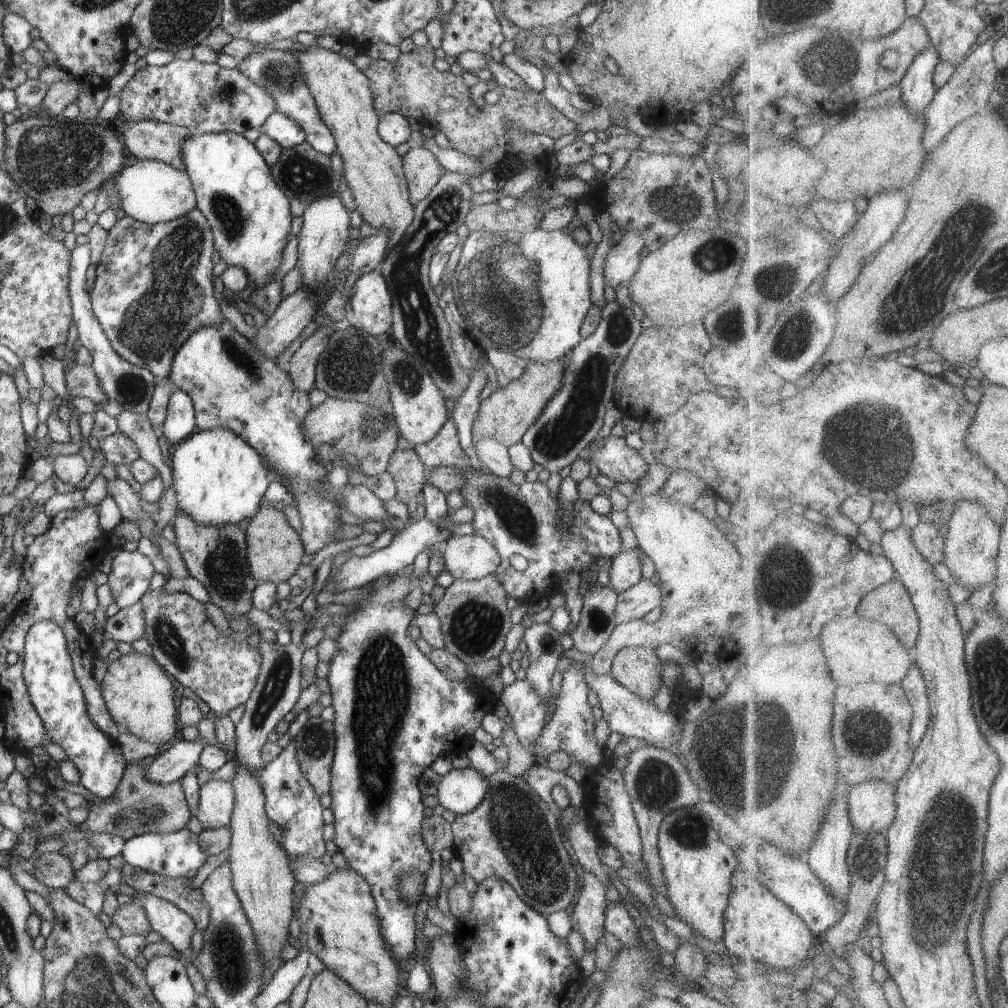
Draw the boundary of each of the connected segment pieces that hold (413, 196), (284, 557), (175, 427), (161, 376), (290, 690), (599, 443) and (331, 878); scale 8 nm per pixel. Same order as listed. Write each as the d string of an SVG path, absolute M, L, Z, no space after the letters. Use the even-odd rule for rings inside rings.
M413 145L401 159L410 202L415 205L439 181L441 165L428 149L420 145Z
M273 504L262 505L252 517L245 531L245 541L249 571L257 584L271 582L277 586L286 582L298 570L305 553L301 537L290 527L286 515Z
M175 389L167 402L163 434L170 444L183 441L196 431L195 408L189 394Z
M197 207L165 223L147 225L128 215L107 232L107 241L96 263L96 280L89 292L91 307L114 350L128 362L148 369L156 383L166 379L178 349L200 328L213 327L225 319L212 281L213 232Z
M264 637L259 640L261 652L261 669L257 683L252 689L248 700L243 704L245 711L238 724L235 724L235 756L238 765L246 767L255 779L260 778L260 773L265 767L261 757L261 750L267 742L267 736L275 730L280 720L292 710L298 702L302 692L301 658L306 646L290 642L287 646L266 641Z
M624 437L598 438L592 441L590 462L594 462L601 474L614 482L637 482L649 469L644 457L628 446Z
M331 867L331 871L321 881L305 886L302 898L295 904L295 910L300 921L301 934L307 940L309 951L316 954L326 969L343 978L367 1001L375 1000L383 1007L395 1004L395 1001L400 998L398 970L401 966L393 958L381 937L375 900L370 885L363 876L354 869Z

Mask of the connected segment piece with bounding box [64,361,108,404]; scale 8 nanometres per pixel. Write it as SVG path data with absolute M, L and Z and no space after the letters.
M79 361L72 368L65 368L64 376L68 395L84 396L90 398L95 404L108 399L100 388L98 377L90 365L80 365Z

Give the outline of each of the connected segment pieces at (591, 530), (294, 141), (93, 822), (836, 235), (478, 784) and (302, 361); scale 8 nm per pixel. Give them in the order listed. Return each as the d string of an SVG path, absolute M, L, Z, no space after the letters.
M450 417L441 426L433 439L414 446L415 453L428 467L458 467L463 474L465 506L474 510L474 534L489 540L500 555L500 564L496 570L498 582L508 595L520 603L532 605L562 592L562 577L572 570L582 572L588 569L599 556L605 560L621 552L619 530L606 515L596 513L588 501L574 502L573 526L566 532L560 530L558 519L557 495L550 493L545 484L538 481L522 485L513 484L510 479L503 479L488 471L474 469L460 442L456 424Z
M274 111L266 119L259 131L278 143L283 150L297 147L305 141L305 132L295 121L278 111Z
M134 763L126 765L113 798L98 804L90 803L89 815L80 826L82 830L107 832L126 841L144 833L166 835L186 829L192 815L180 782L172 784L154 782L148 778L147 766Z
M854 201L846 202L818 202L814 204L818 219L822 222L825 231L833 239L843 239L851 233L859 223L862 214Z
M468 766L452 769L442 777L438 790L440 805L458 815L466 815L485 799L489 784L484 773Z
M317 328L316 332L305 338L300 348L292 354L286 371L295 391L309 393L314 388L315 366L320 354L324 352L327 342L328 337Z

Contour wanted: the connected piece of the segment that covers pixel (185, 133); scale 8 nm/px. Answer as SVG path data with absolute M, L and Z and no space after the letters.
M142 121L133 125L120 122L120 126L122 128L117 131L128 155L135 156L137 159L160 161L173 166L175 169L185 170L182 145L188 137L194 134L189 128L159 123L158 121Z

